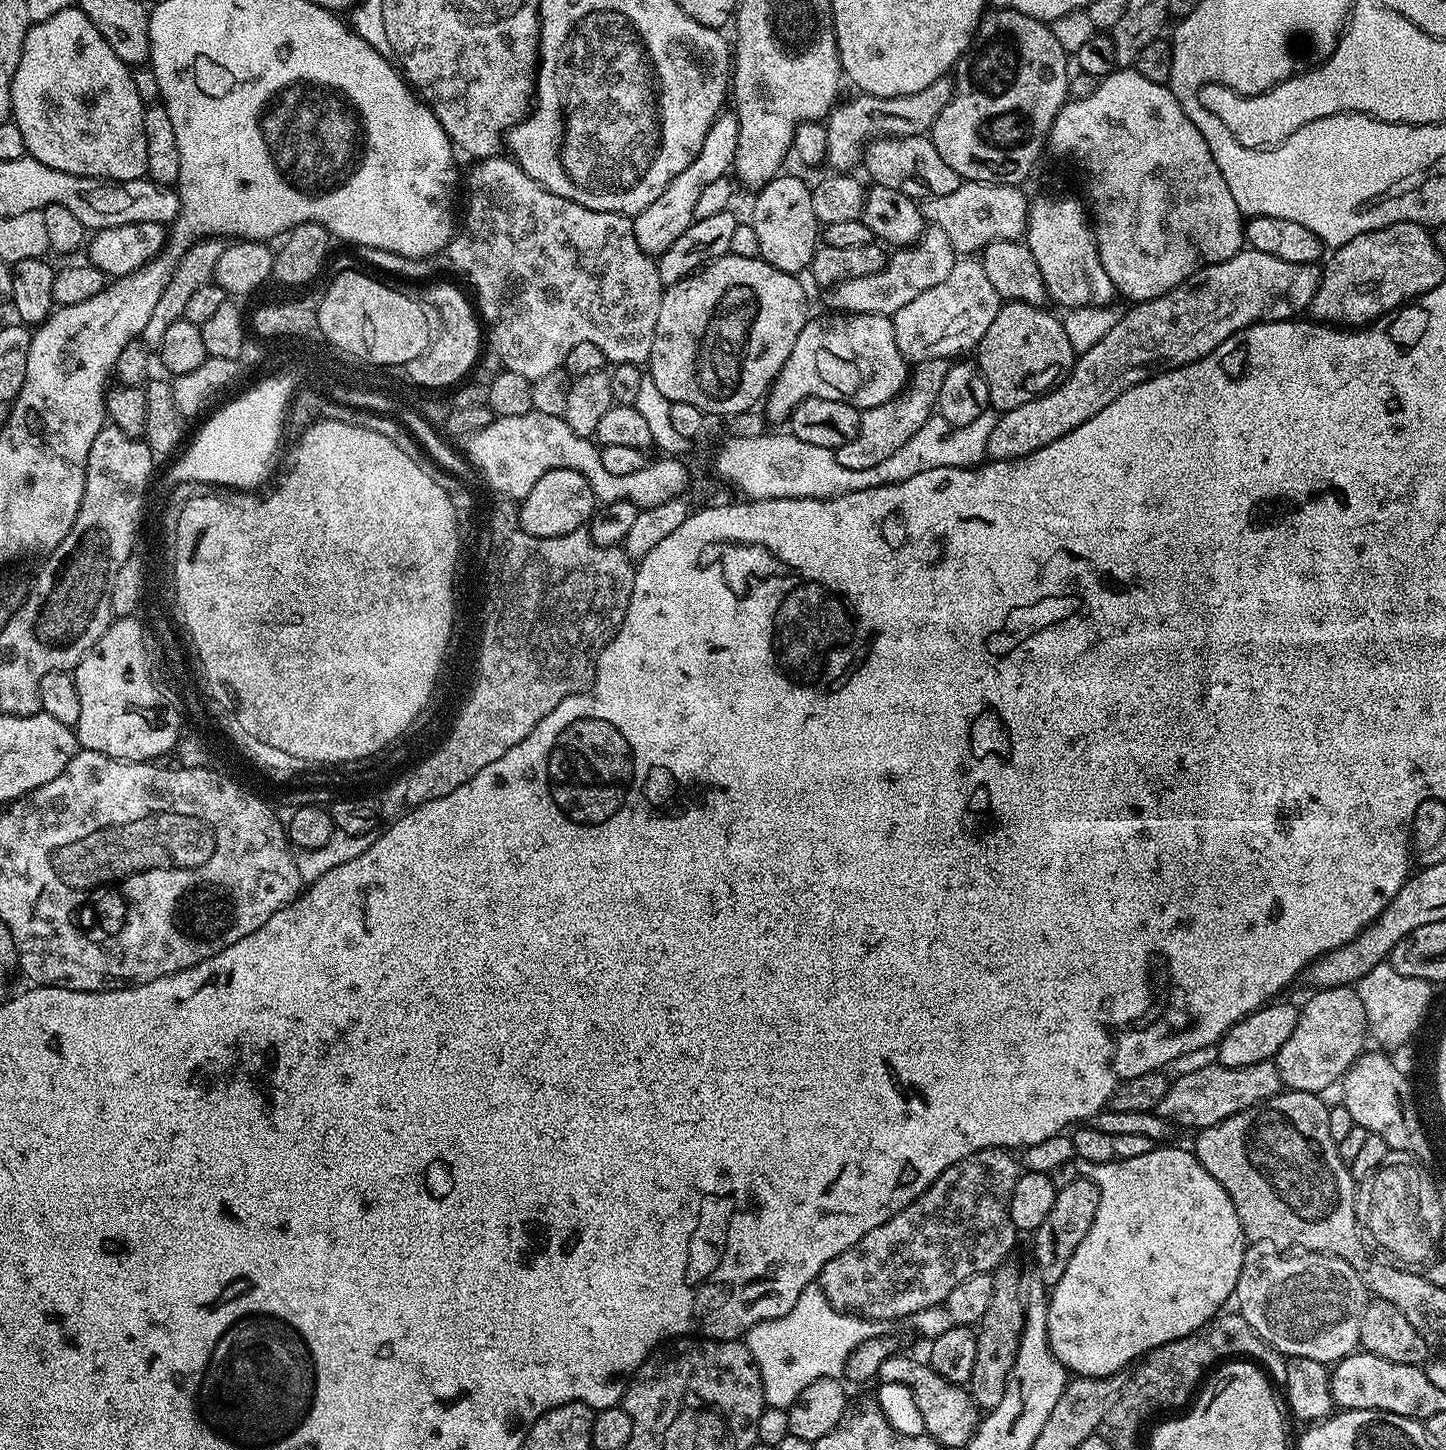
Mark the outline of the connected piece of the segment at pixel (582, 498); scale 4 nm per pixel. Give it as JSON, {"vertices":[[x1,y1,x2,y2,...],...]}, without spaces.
{"vertices":[[550,470,550,474,542,474,542,478,538,478,534,486,530,486,530,494,519,501,518,524,531,536,561,536,587,525,597,504,596,496,590,490,590,482,586,482,586,478,578,470]]}

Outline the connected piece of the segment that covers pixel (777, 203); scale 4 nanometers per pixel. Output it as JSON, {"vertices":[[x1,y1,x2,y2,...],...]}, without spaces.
{"vertices":[[776,176,755,193,750,223,758,234,759,257,783,272,800,274,811,265,818,247,818,221,809,181,796,176]]}

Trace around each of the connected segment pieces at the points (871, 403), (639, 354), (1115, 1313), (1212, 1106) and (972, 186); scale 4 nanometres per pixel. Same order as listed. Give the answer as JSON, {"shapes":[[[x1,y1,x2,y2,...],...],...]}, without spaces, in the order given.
{"shapes":[[[857,312,833,317,833,320,809,319,802,334,798,334,790,358,772,381,763,401,762,408,769,421,787,421,794,406,810,396,844,400,861,410,882,406,899,396,907,384,910,364,898,350,889,317]],[[504,154,485,156,477,159,476,164,468,172,468,209,464,212,464,221,459,221,454,235,446,249,446,255,452,264,468,279,472,287,475,307,482,317,486,329,486,340,492,343,496,356,503,367,514,374,522,374,522,378,532,380,533,377,545,376,547,372,555,372,563,365,566,354,570,354,570,346,578,342,594,342,598,350,602,350,605,361,613,365,643,365,652,353,654,330,658,326,658,310,664,297,665,285,660,282,656,260,638,246,638,238,634,238,633,217,624,216,620,212,599,212,590,210,573,200,562,198,550,190,543,188,533,176,529,176,515,159,507,160]],[[1154,1146,1146,1154,1138,1154,1138,1158,1126,1158,1125,1160,1113,1158,1107,1164,1099,1165,1095,1169,1094,1179,1100,1188,1098,1214,1094,1216,1094,1222,1086,1238,1075,1251,1074,1258,1068,1263,1058,1283,1051,1289,1052,1296,1050,1295,1048,1300,1048,1341,1052,1352,1064,1363,1069,1373,1076,1376,1115,1376,1123,1373,1125,1371,1123,1368,1127,1364,1135,1365,1155,1348,1161,1348,1164,1344,1197,1332,1223,1309,1220,1307,1227,1300,1229,1303,1233,1299,1236,1283,1241,1273,1245,1271,1244,1240,1246,1241,1246,1233,1243,1225,1240,1224,1231,1194,1225,1190,1219,1178,1189,1149,1187,1152,1184,1148,1160,1147,1164,1146]],[[1271,1060,1241,1068,1227,1068,1225,1064,1213,1062,1205,1068,1196,1068,1177,1080,1173,1079,1169,1083,1168,1092,1162,1098,1158,1112,1169,1121,1177,1120,1180,1124,1190,1124,1194,1130,1199,1130,1221,1124,1227,1116,1262,1104,1281,1090,1280,1072]],[[970,180,961,182,958,190,953,190,945,196,933,196,922,204,925,221,941,228,950,238,950,246,954,246,957,254,979,254,984,247,995,240,1020,240,1025,235,1028,226,1029,197,1024,197,1023,187,1015,184,987,184]]]}

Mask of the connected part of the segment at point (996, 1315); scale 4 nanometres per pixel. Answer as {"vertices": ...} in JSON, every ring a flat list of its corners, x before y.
{"vertices":[[1005,1262,995,1269,992,1281,994,1298,978,1325,974,1374,970,1381,972,1401,980,1410,991,1410,998,1406,998,1402,1002,1402,1002,1394,1006,1394,1006,1382,1010,1378,1010,1370,1016,1361,1020,1339,1024,1333,1026,1300,1025,1297,1020,1297,1019,1270,1012,1262]]}

